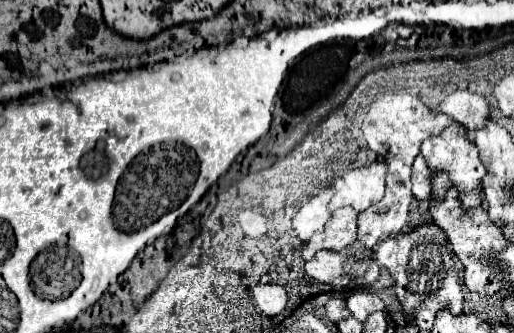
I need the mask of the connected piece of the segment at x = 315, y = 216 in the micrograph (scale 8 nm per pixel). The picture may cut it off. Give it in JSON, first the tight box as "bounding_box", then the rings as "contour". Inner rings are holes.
{"bounding_box":[293,189,333,241],"contour":[[[323,189],[315,197],[311,197],[307,203],[301,205],[301,209],[293,217],[293,229],[301,241],[309,241],[313,233],[321,231],[325,223],[329,221],[331,213],[327,211],[327,203],[333,197],[333,189]]]}

